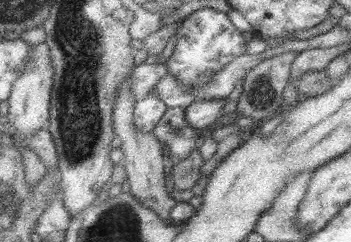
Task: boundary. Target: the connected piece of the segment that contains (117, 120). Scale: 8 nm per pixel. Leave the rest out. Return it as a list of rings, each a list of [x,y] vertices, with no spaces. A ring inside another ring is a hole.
[[[127,74],[124,83],[119,86],[117,100],[114,110],[114,129],[116,137],[122,141],[121,149],[124,153],[122,164],[126,167],[126,174],[130,183],[130,192],[137,196],[145,206],[149,206],[167,222],[173,224],[171,211],[178,205],[178,198],[171,190],[169,179],[166,177],[165,160],[163,153],[164,144],[154,135],[154,133],[140,133],[136,127],[134,116],[136,109],[136,98],[133,96],[133,84],[131,74]]]

